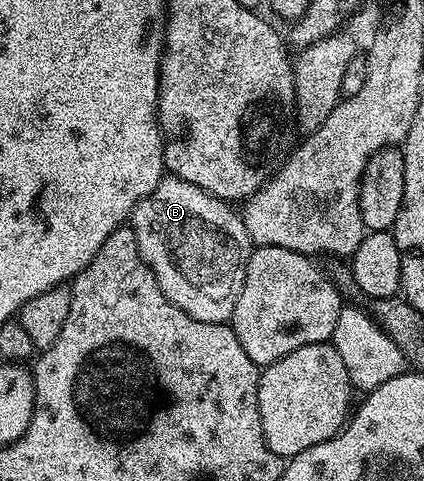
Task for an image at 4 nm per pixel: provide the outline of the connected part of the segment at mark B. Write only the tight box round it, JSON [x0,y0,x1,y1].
[130,175,254,322]

